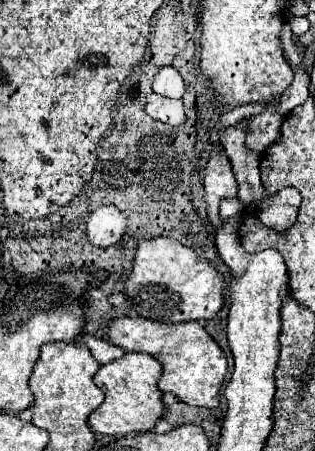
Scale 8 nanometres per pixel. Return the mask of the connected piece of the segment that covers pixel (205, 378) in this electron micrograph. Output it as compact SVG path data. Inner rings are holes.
M117 318L109 326L109 340L125 352L145 352L159 360L163 374L157 386L161 392L169 392L189 406L219 406L219 390L227 374L227 360L199 322L159 324L145 318Z

